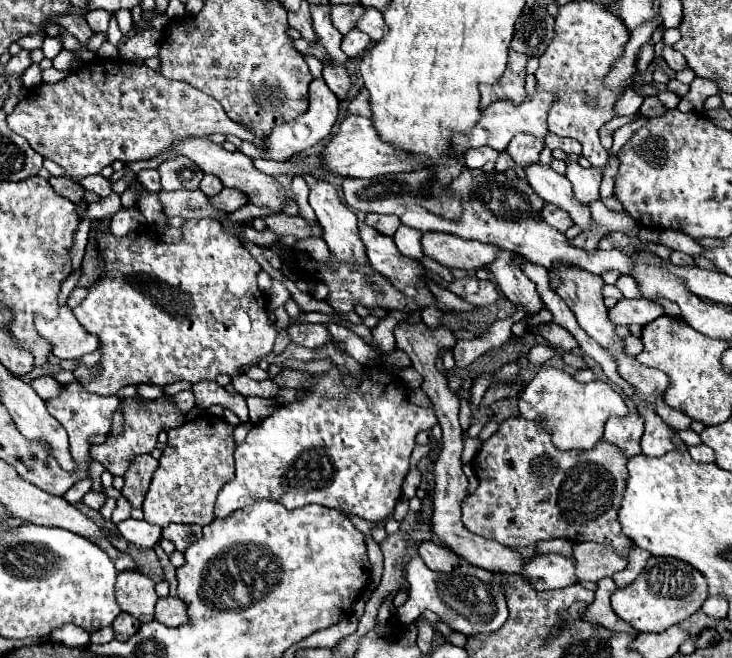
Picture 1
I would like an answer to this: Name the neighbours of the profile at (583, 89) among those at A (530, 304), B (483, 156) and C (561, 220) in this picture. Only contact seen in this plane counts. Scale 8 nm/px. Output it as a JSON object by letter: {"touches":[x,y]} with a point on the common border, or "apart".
{"A":"apart","B":"apart","C":"apart"}

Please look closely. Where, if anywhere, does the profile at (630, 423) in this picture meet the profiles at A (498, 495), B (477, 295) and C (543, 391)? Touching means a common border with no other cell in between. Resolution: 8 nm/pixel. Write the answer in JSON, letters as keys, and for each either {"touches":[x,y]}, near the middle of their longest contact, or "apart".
{"A":{"touches":[616,447]},"B":"apart","C":{"touches":[611,417]}}

